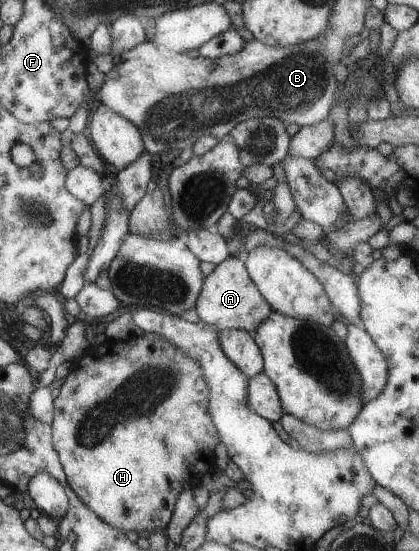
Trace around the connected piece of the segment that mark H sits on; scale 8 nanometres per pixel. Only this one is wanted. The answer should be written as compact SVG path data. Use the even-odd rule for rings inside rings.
M157 333L90 346L64 378L51 426L53 446L70 487L102 521L123 532L163 532L180 492L187 489L194 475L219 470L214 448L221 437L209 412L209 387L201 367Z

